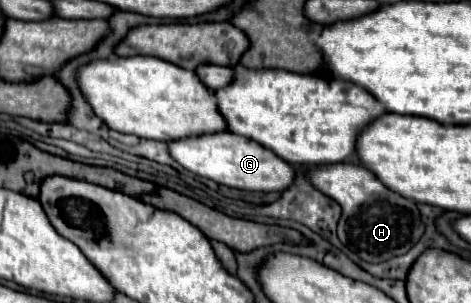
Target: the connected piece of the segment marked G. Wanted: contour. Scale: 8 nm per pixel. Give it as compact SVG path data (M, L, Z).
M230 131L218 133L218 135L186 137L180 141L172 141L168 145L170 145L172 157L184 169L200 177L208 177L220 185L246 189L246 191L262 191L262 193L280 191L282 193L286 187L290 187L290 183L294 183L294 177L296 177L292 165L284 163L284 159L278 159L274 151L266 151L266 147L262 147L260 143L254 143L252 139L246 139L246 137L238 137Z

